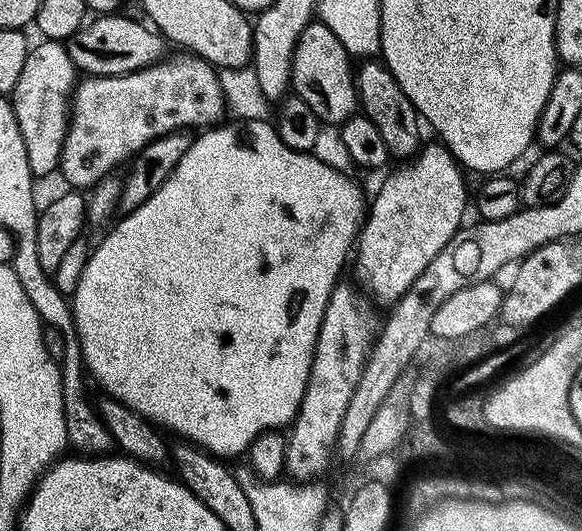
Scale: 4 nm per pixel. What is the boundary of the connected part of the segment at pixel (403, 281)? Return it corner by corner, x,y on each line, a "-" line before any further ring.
434,142
421,146
413,159
397,166
399,168
380,185
375,200
370,200
359,232
353,267
355,263
359,270
358,282
380,304
395,304
411,288
413,281
425,273
429,261
433,261
464,226
463,214
467,211
464,168
448,147

